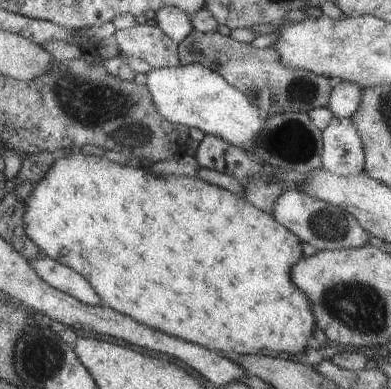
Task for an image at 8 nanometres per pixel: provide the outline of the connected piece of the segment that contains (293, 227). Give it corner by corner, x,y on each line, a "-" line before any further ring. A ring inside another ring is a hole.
290,189
280,193
270,209
270,215
302,243
309,243
318,251
352,249
368,244
369,235
358,225
355,217
335,205
306,195
300,189

